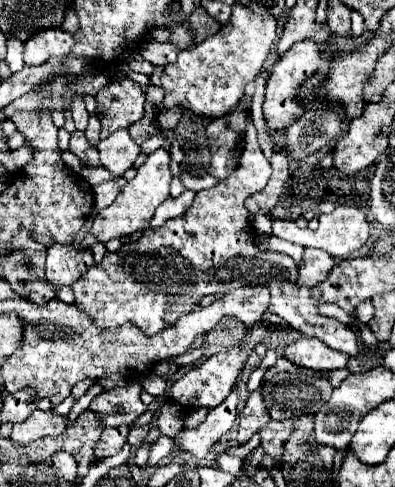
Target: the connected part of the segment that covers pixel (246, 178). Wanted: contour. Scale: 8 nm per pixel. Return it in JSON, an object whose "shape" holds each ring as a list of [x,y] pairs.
{"shape":[[[249,122],[245,132],[245,150],[241,154],[241,164],[235,168],[235,172],[227,180],[221,180],[217,186],[201,190],[195,196],[191,208],[183,216],[171,218],[159,228],[147,228],[137,242],[123,244],[119,252],[107,252],[99,264],[93,264],[77,282],[73,282],[75,304],[81,310],[89,312],[99,328],[115,328],[125,322],[133,322],[143,332],[155,334],[159,332],[159,328],[165,328],[167,324],[173,324],[179,316],[191,312],[193,306],[199,304],[205,294],[227,294],[243,286],[257,286],[259,282],[273,294],[271,312],[281,316],[291,328],[299,330],[303,336],[315,336],[329,348],[345,352],[349,356],[363,352],[363,348],[359,346],[357,332],[337,322],[335,318],[321,316],[317,312],[317,304],[311,300],[311,290],[297,286],[297,266],[291,256],[257,248],[255,234],[249,222],[249,212],[243,202],[247,196],[263,190],[269,178],[271,178],[271,164],[267,162],[267,158],[259,148],[257,130],[253,122]]]}

